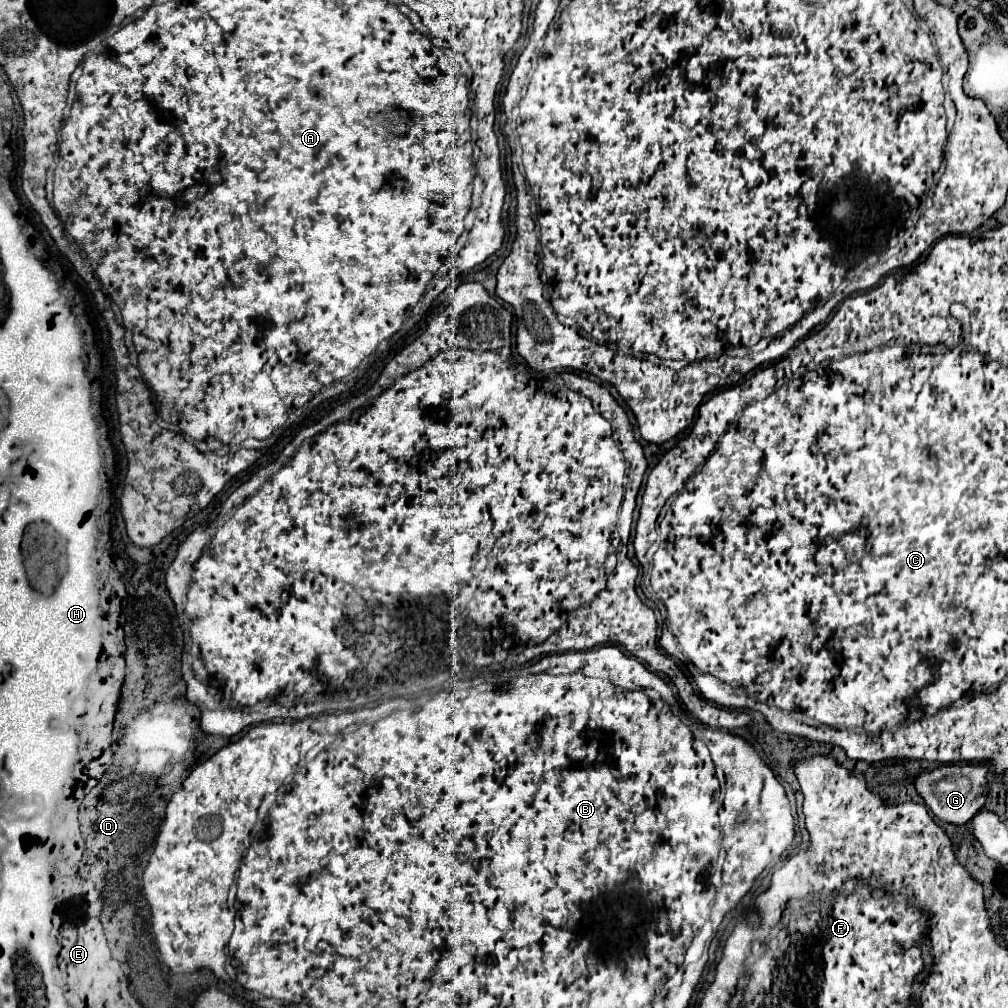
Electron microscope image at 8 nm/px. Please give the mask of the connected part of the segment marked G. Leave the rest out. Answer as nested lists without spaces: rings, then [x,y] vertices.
[[[943,765],[939,769],[921,773],[915,787],[935,817],[953,825],[965,825],[977,811],[983,809],[987,801],[987,765]]]

